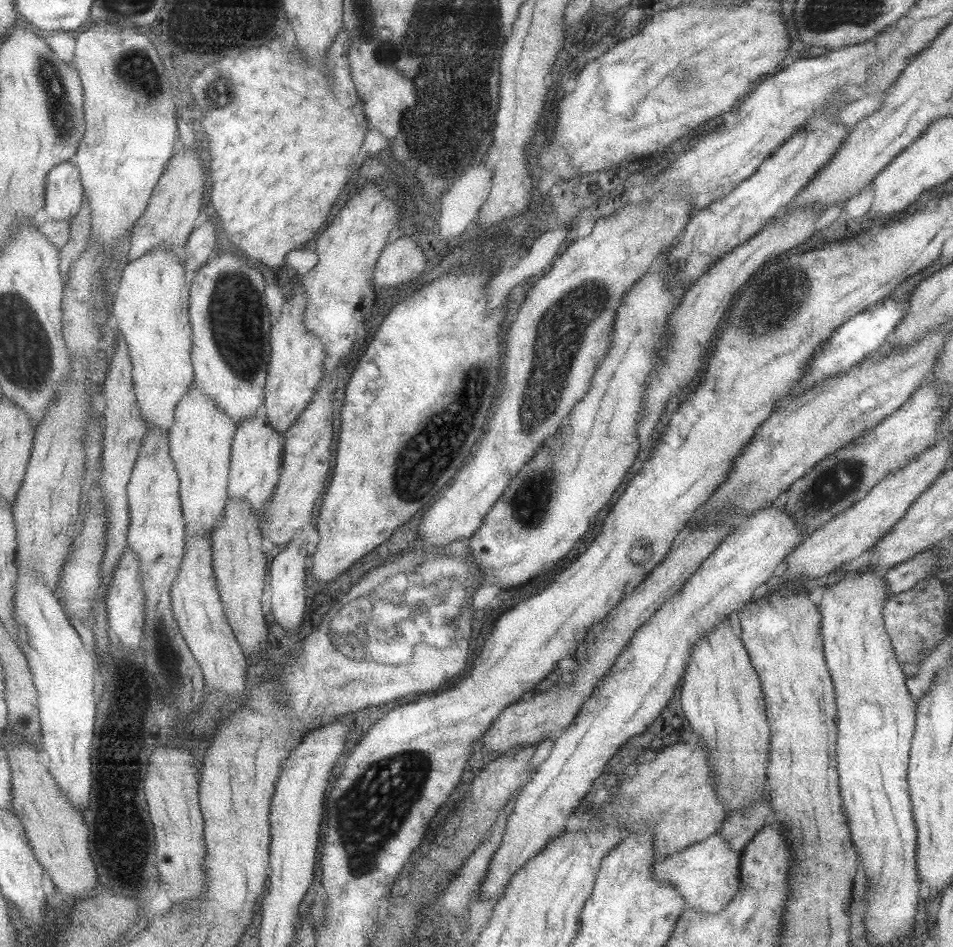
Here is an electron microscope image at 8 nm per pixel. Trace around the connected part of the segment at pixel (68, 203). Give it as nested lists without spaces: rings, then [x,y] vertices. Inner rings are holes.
[[[75,161],[61,162],[49,174],[46,213],[50,219],[73,220],[83,208],[85,194],[81,172]]]

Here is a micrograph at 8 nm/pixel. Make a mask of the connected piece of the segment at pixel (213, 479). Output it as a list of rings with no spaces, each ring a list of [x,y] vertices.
[[[196,384],[178,402],[175,422],[169,430],[170,455],[180,474],[180,497],[184,506],[189,535],[211,533],[217,521],[224,519],[225,505],[230,499],[229,485],[232,465],[232,444],[236,437],[237,422],[220,404],[205,394]]]

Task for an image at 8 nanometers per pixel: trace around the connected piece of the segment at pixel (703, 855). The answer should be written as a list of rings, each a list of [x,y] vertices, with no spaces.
[[[713,833],[701,842],[654,861],[652,876],[658,882],[670,884],[685,901],[686,908],[694,908],[705,914],[717,914],[739,889],[740,853],[733,852],[718,834]]]

